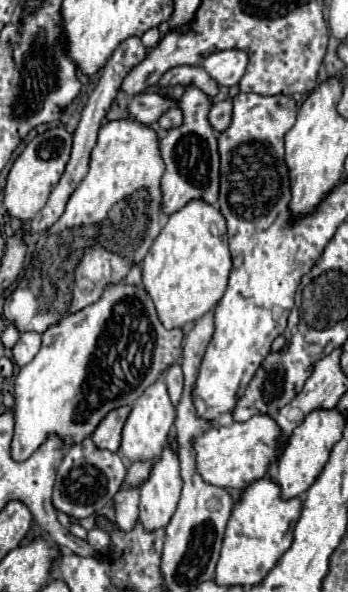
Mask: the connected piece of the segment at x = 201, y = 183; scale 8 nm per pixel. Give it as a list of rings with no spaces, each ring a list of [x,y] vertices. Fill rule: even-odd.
[[[193,84],[183,86],[185,92],[177,100],[179,110],[183,112],[183,124],[179,128],[165,130],[159,136],[161,158],[167,166],[161,178],[163,192],[163,212],[179,212],[191,200],[203,200],[215,204],[219,200],[219,150],[217,150],[217,132],[211,128],[207,116],[211,110],[211,98],[195,88]]]

